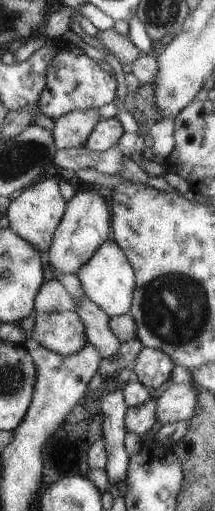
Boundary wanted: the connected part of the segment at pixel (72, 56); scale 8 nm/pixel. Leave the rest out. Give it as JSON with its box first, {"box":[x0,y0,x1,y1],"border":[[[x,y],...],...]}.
{"box":[39,41,118,122],"border":[[[60,41],[59,51],[48,67],[47,85],[39,100],[41,112],[55,122],[69,112],[98,109],[112,102],[116,98],[116,90],[118,80],[106,72],[97,60],[79,50],[78,46]]]}

